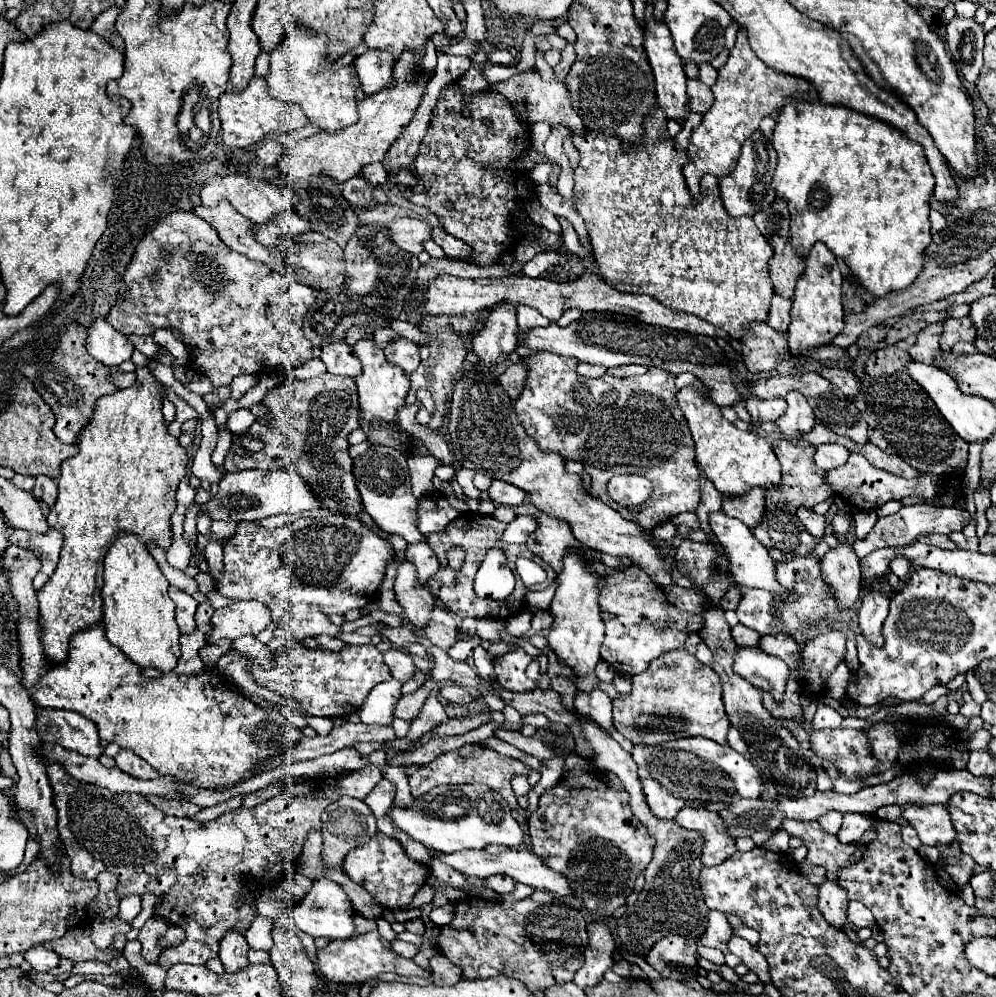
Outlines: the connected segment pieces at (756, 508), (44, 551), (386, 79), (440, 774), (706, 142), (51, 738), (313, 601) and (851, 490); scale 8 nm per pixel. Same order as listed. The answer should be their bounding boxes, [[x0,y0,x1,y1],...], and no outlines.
[[721,488,765,528],[9,526,63,590],[353,50,395,94],[409,744,529,810],[683,28,819,196],[35,706,103,758],[217,516,391,642],[827,454,943,510]]

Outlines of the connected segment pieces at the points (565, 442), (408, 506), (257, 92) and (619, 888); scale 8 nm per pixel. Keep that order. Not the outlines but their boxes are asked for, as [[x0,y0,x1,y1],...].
[[515,351,699,532],[353,446,425,544],[219,76,309,148],[529,772,655,918]]

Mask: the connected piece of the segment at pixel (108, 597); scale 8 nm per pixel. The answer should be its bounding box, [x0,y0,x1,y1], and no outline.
[103,532,181,674]

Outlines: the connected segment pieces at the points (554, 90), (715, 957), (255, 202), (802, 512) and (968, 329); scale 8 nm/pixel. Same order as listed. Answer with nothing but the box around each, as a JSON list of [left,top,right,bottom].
[[489,70,585,134],[699,946,725,964],[201,174,297,222],[797,508,827,538],[941,316,975,350]]

